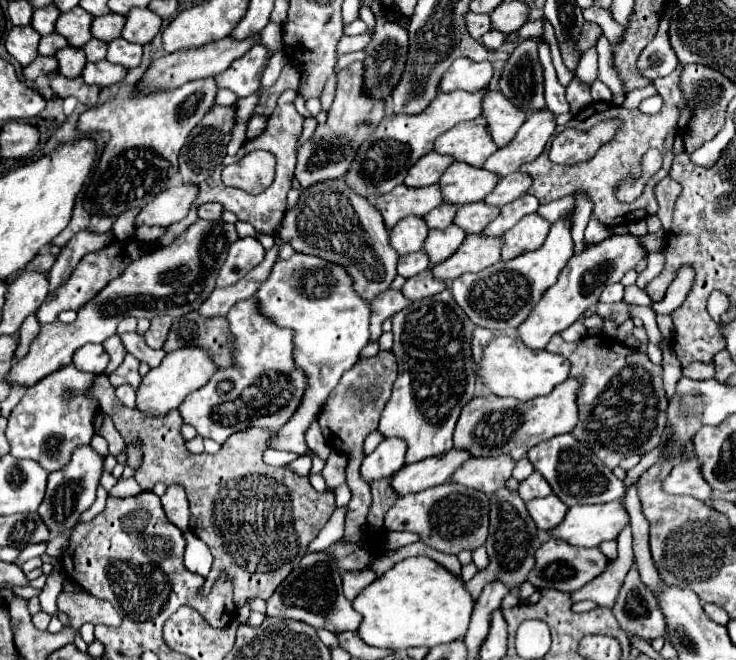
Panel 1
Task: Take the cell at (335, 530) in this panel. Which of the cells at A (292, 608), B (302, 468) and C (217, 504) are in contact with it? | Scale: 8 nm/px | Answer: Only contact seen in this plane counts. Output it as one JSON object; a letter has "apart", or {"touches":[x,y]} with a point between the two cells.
{"A":{"touches":[316,551]},"B":"apart","C":{"touches":[321,529]}}

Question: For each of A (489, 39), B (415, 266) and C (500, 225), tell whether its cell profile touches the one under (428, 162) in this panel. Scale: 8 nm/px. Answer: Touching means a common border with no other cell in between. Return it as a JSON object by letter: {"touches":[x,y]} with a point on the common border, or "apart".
{"A":"apart","B":"apart","C":"apart"}

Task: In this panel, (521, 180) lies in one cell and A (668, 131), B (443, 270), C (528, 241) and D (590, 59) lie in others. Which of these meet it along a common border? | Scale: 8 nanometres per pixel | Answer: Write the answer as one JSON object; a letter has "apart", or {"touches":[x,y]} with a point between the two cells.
{"A":{"touches":[528,177]},"B":"apart","C":"apart","D":"apart"}

